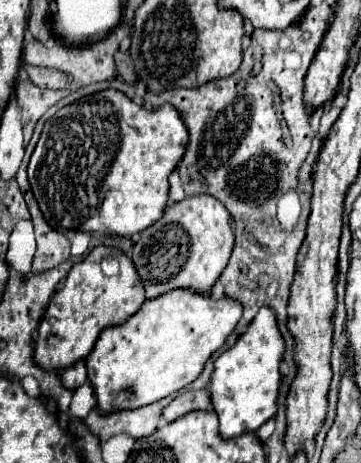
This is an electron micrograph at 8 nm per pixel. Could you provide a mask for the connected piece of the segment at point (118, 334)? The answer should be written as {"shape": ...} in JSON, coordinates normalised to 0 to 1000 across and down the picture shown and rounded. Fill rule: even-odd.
{"shape":[[[488,624],[404,650],[349,698],[288,711],[238,771],[244,823],[260,840],[271,888],[299,896],[338,883],[382,883],[526,832],[560,806],[582,767],[620,745],[665,680],[670,663],[648,646],[587,650],[576,633],[548,637],[526,624]]]}

